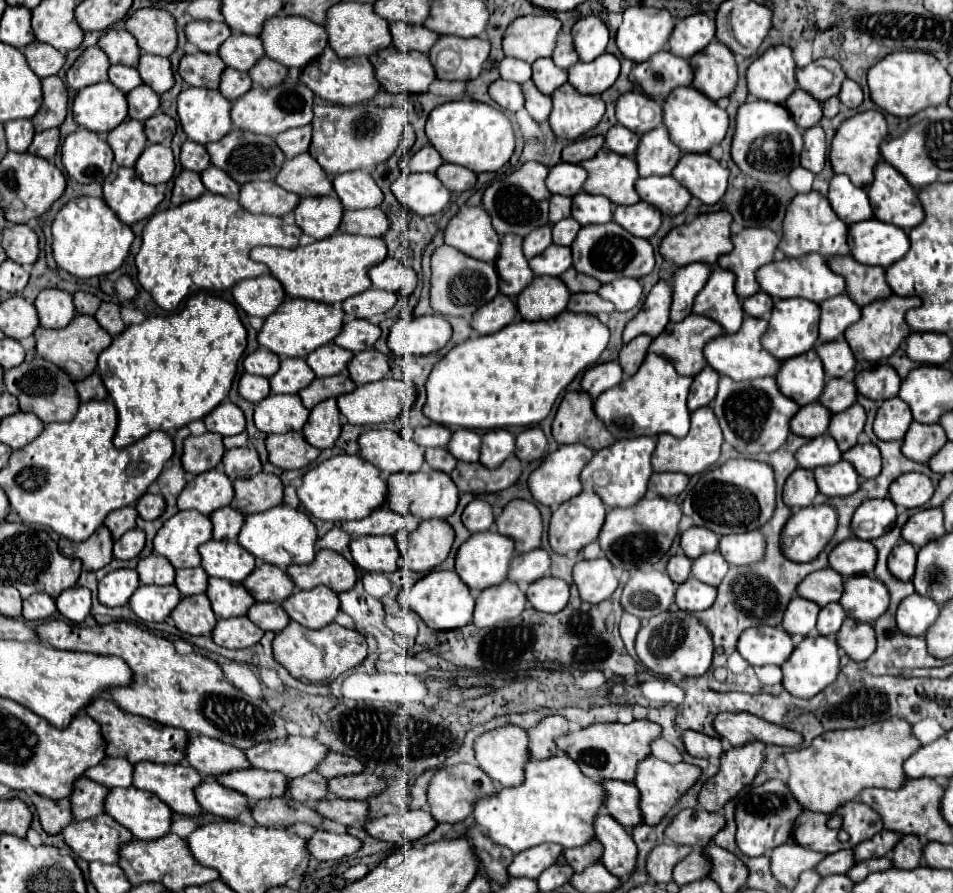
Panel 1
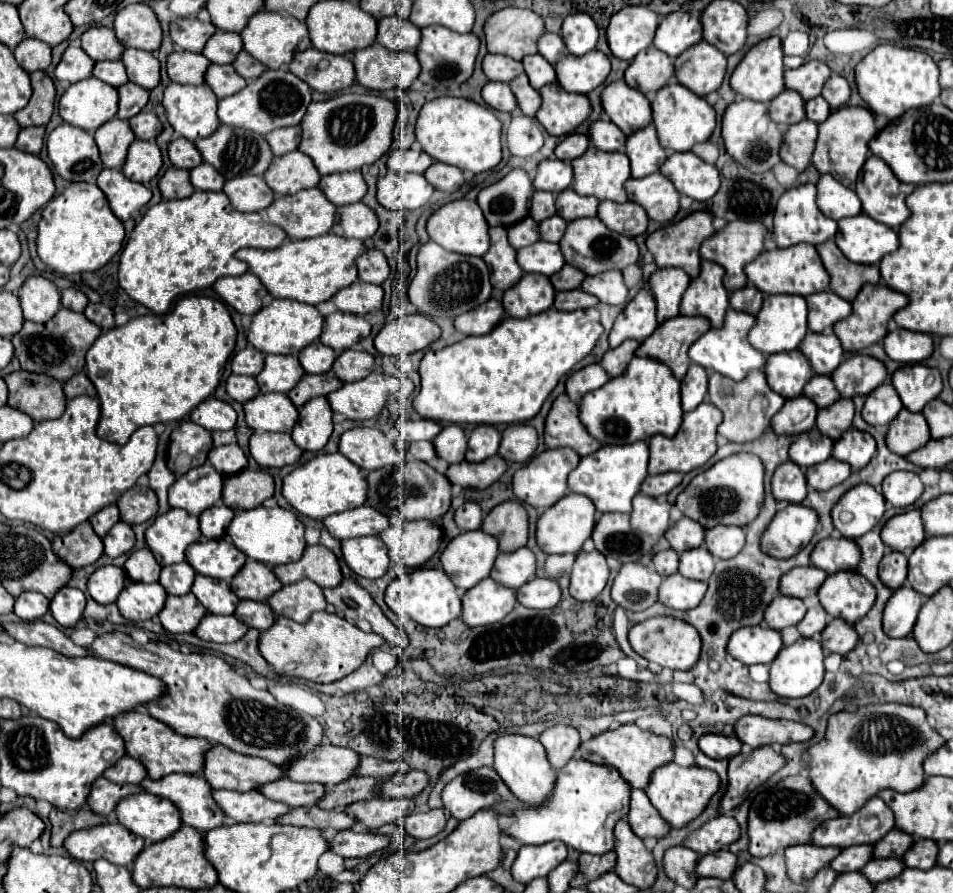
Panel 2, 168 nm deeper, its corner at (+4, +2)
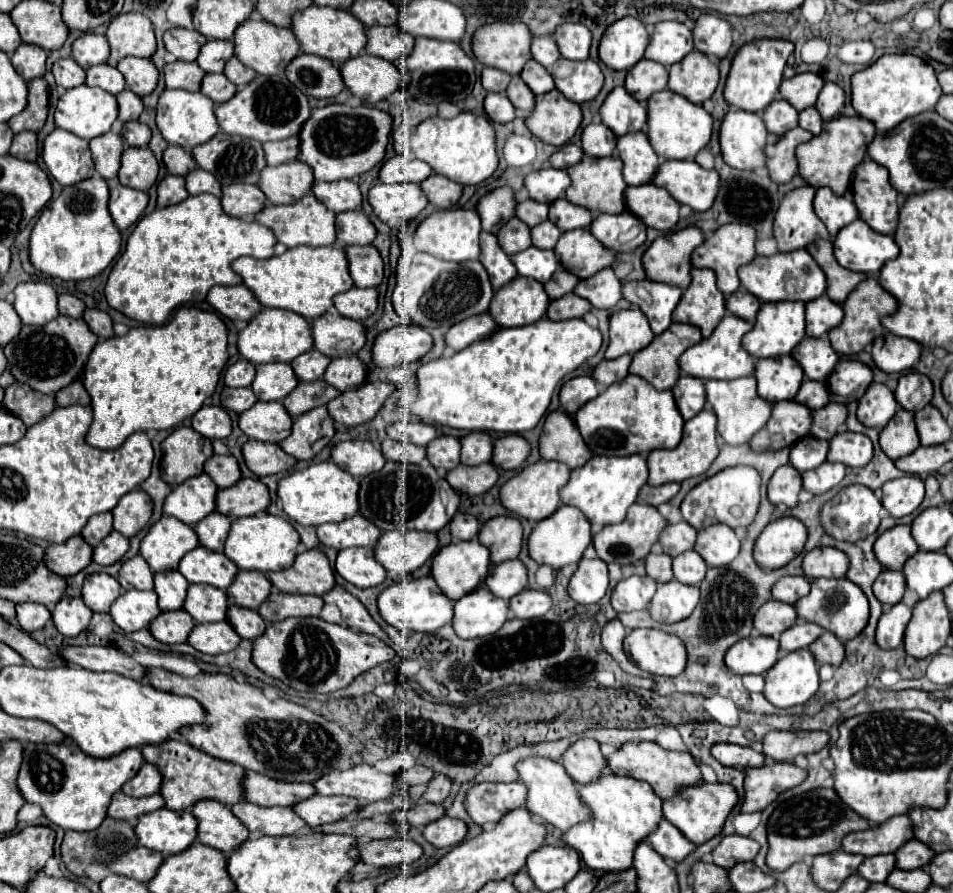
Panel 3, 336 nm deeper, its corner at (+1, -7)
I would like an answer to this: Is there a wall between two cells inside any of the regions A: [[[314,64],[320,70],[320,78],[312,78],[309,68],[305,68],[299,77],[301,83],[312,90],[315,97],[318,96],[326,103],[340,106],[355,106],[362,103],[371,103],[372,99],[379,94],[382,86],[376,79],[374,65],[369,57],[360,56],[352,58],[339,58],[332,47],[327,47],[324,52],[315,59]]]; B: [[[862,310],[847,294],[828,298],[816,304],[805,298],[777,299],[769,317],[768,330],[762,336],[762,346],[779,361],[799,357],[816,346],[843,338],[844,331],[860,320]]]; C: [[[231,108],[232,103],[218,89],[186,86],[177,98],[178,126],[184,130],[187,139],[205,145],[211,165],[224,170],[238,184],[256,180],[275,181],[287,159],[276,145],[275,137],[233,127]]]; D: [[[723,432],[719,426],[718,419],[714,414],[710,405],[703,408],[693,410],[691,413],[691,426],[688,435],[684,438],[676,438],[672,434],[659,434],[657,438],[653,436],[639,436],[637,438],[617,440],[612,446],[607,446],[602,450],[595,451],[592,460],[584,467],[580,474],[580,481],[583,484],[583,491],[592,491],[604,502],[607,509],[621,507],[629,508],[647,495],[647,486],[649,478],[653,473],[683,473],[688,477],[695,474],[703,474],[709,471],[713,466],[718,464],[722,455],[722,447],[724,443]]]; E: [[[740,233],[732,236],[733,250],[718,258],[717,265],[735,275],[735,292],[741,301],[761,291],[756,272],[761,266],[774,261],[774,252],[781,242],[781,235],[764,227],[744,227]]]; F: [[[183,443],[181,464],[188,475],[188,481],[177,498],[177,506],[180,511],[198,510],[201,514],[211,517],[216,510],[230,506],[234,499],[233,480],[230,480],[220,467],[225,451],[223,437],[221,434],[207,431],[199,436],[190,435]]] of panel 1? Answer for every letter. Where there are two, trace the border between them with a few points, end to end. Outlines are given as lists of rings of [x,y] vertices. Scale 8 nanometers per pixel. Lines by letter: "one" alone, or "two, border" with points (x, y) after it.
A: one
B: two, border (819, 304), (820, 315), (816, 340), (818, 344)
C: two, border (233, 129), (220, 139), (205, 145)
D: two, border (656, 438), (655, 447), (650, 458), (653, 472)
E: one
F: two, border (219, 466), (203, 472), (188, 478)

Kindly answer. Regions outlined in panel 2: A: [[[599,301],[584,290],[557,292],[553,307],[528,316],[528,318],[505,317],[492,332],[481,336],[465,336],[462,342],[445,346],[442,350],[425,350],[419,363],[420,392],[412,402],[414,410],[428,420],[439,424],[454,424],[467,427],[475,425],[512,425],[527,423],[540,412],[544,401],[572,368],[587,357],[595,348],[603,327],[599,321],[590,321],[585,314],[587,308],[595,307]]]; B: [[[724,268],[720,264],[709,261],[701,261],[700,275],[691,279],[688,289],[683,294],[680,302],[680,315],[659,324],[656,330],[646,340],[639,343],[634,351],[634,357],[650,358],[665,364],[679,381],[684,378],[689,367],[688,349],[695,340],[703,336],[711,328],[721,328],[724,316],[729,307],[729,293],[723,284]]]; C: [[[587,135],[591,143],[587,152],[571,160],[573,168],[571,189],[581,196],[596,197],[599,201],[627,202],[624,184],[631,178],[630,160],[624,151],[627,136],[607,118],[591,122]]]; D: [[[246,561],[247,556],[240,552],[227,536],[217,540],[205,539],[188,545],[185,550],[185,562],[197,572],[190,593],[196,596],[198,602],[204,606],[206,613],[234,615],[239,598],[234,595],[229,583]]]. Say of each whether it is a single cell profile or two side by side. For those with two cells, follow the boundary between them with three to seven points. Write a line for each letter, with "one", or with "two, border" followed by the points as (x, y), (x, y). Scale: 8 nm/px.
A: two, border (553, 307), (566, 311), (576, 309), (584, 311)
B: two, border (680, 315), (702, 315), (711, 327)
C: two, border (591, 145), (605, 151), (623, 150)
D: two, border (197, 574), (200, 573), (224, 579), (228, 583)

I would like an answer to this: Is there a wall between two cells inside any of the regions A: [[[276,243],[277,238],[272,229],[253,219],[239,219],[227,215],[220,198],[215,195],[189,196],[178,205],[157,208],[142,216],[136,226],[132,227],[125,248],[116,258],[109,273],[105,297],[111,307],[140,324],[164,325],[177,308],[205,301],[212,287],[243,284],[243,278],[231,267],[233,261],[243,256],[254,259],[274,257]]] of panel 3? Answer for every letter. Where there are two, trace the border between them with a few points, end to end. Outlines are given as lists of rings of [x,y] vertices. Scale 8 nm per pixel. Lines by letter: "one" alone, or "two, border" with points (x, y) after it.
A: one

